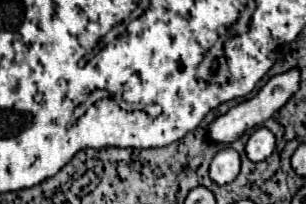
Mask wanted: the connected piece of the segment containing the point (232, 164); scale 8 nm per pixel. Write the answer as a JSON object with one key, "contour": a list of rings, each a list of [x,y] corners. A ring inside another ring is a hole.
{"contour":[[[234,148],[220,150],[210,164],[210,178],[216,184],[228,184],[232,182],[240,172],[240,154]]]}

